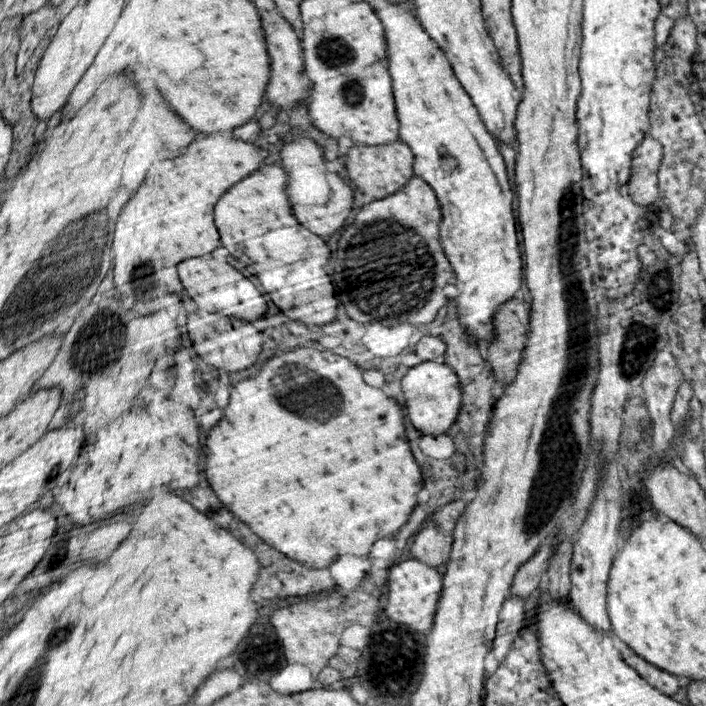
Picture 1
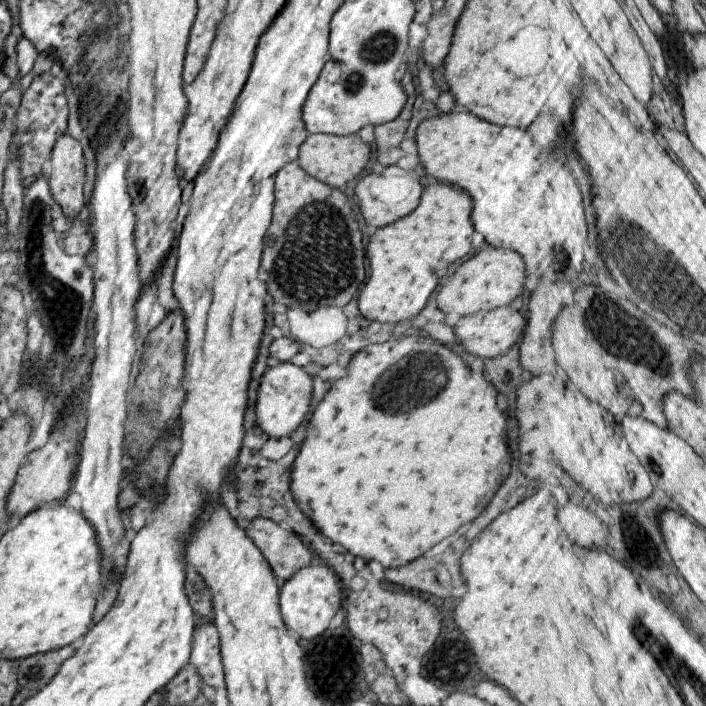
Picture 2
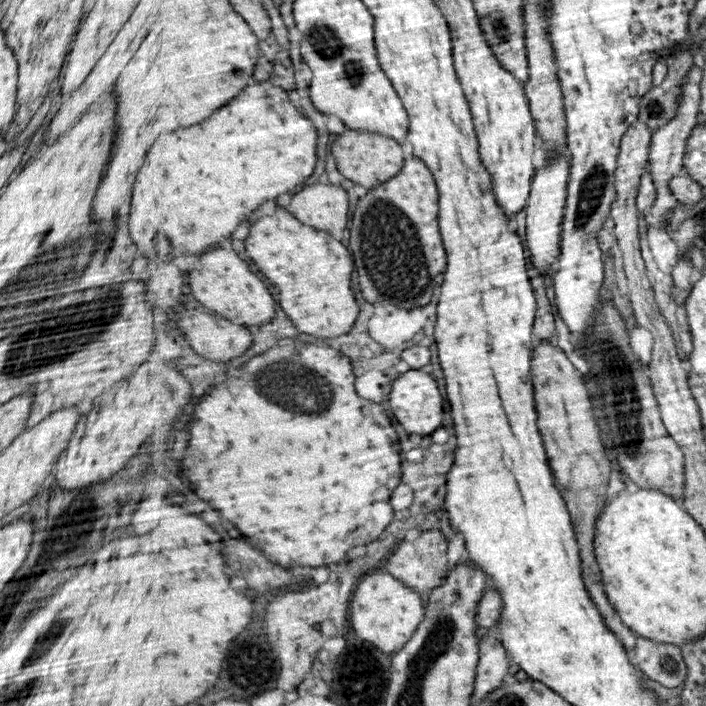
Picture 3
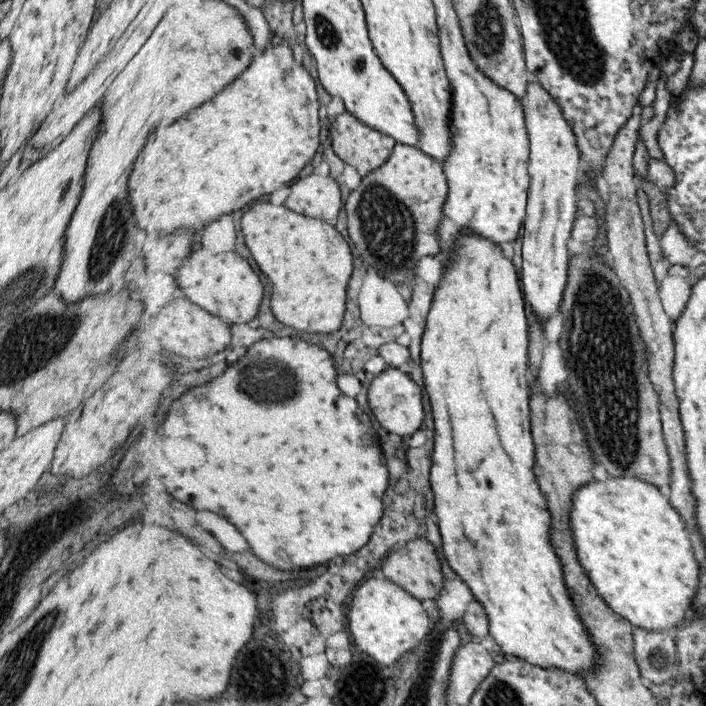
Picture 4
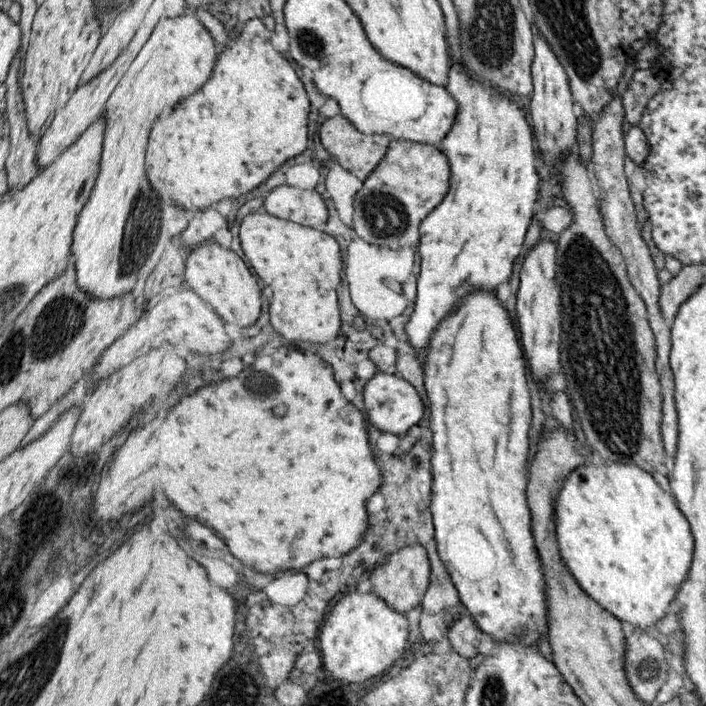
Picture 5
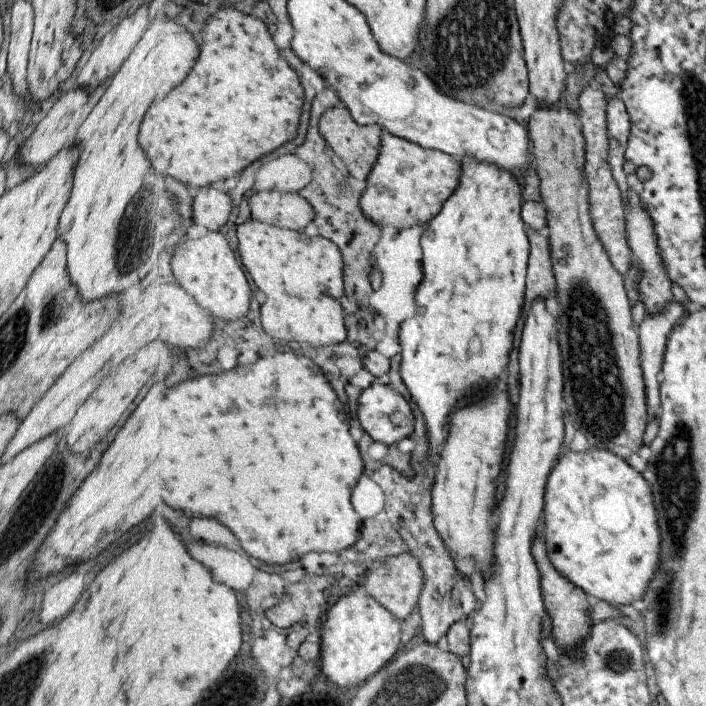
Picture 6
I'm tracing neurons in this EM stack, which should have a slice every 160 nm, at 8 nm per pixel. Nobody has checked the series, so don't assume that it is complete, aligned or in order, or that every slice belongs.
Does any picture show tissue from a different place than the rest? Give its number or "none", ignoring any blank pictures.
none

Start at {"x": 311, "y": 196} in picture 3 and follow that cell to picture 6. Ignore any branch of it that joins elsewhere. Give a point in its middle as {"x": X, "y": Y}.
{"x": 288, "y": 211}

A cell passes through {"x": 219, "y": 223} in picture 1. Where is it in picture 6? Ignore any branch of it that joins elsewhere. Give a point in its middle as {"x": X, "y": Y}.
{"x": 303, "y": 276}

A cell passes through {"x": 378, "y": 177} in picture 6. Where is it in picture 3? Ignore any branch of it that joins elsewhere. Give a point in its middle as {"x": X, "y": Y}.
{"x": 396, "y": 242}

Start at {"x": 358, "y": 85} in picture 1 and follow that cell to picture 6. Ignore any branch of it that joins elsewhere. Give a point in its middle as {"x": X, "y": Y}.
{"x": 333, "y": 38}

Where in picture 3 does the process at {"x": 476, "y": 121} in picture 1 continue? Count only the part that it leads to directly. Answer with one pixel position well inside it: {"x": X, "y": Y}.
{"x": 500, "y": 493}

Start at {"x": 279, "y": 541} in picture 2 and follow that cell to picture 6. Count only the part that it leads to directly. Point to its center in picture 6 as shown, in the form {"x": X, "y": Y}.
{"x": 397, "y": 584}

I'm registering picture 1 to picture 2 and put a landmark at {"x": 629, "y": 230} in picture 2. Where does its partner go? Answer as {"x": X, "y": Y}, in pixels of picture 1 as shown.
{"x": 82, "y": 228}

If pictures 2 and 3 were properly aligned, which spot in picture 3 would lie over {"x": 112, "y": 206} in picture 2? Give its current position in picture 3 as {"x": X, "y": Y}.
{"x": 590, "y": 207}

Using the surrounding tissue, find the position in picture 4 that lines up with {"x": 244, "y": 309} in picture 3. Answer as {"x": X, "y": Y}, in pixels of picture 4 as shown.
{"x": 234, "y": 302}

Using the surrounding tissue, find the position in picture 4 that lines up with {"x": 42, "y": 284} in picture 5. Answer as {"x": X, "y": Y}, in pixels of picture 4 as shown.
{"x": 16, "y": 292}

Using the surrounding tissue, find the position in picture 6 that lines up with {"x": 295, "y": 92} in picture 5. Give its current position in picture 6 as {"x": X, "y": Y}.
{"x": 296, "y": 93}

